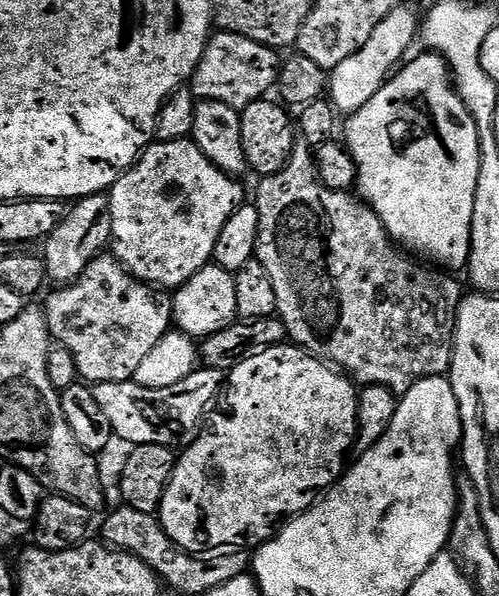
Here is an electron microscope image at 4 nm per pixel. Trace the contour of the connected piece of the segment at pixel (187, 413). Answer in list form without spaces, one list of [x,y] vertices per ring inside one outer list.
[[[196,369],[192,375],[185,377],[185,381],[177,381],[177,385],[169,385],[169,389],[145,389],[140,383],[134,381],[129,383],[109,381],[108,383],[94,384],[90,388],[89,394],[97,401],[97,406],[104,411],[105,421],[112,436],[120,435],[123,439],[135,439],[131,441],[136,447],[141,445],[161,445],[172,449],[185,449],[195,440],[195,436],[199,434],[201,430],[199,422],[202,421],[203,414],[207,411],[207,406],[218,395],[220,398],[224,387],[224,372]]]

